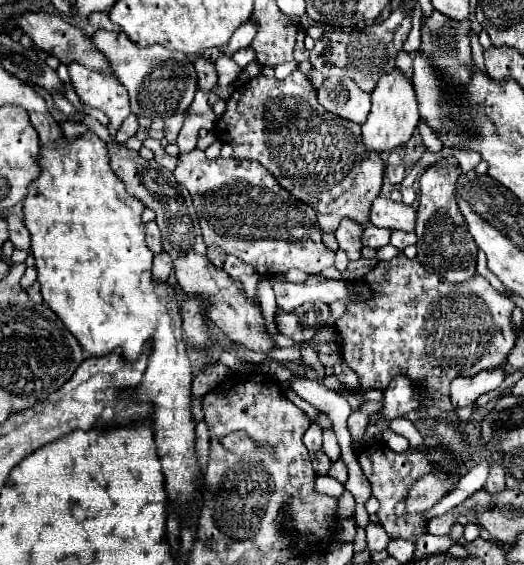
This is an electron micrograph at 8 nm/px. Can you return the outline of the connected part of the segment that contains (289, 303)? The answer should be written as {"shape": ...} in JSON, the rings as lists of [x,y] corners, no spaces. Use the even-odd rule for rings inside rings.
{"shape":[[[309,275],[301,283],[287,283],[281,279],[272,279],[271,285],[276,295],[277,307],[283,311],[295,311],[303,303],[323,301],[333,303],[335,299],[347,301],[347,281],[331,281],[323,275]]]}

